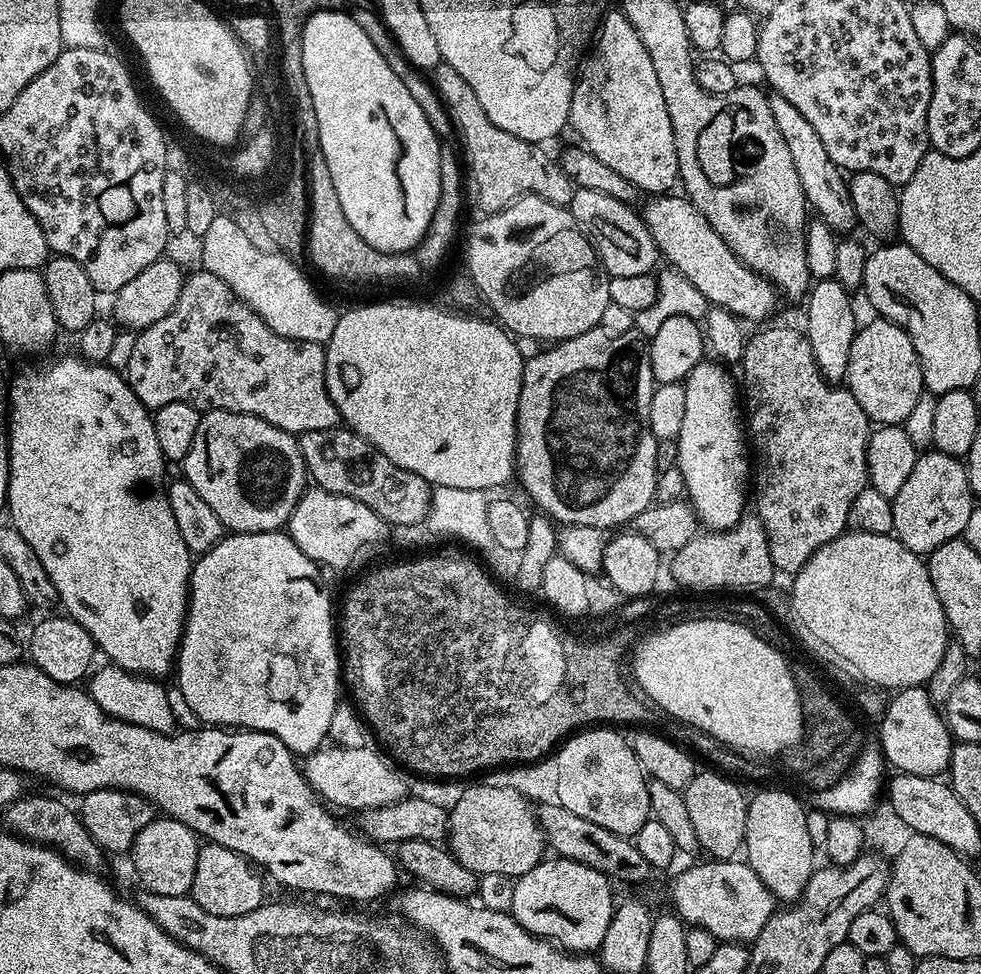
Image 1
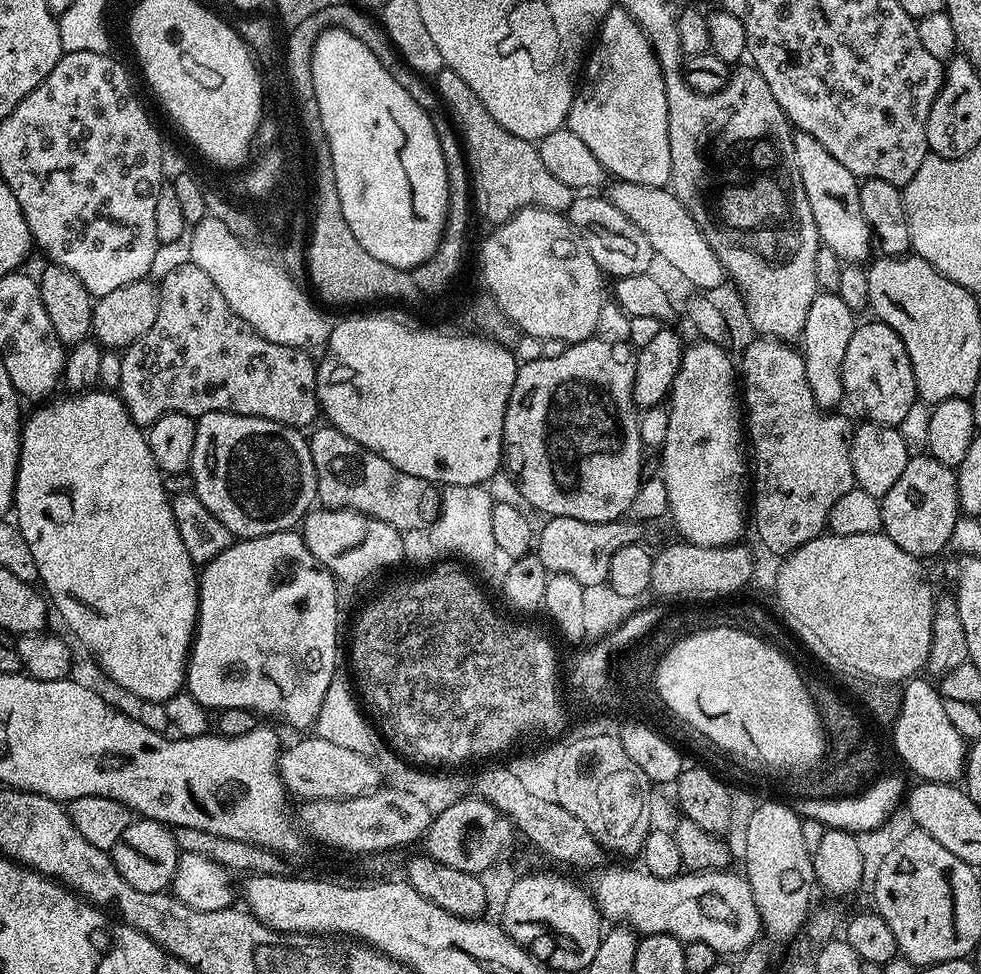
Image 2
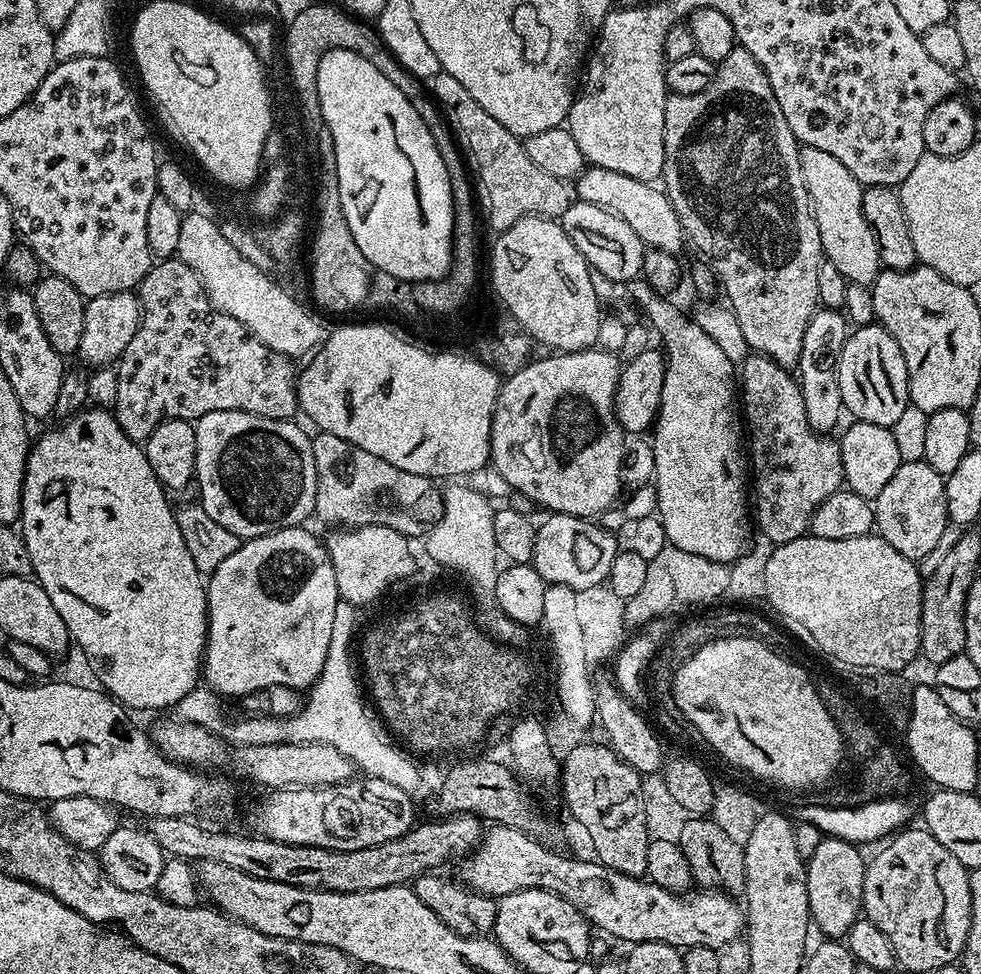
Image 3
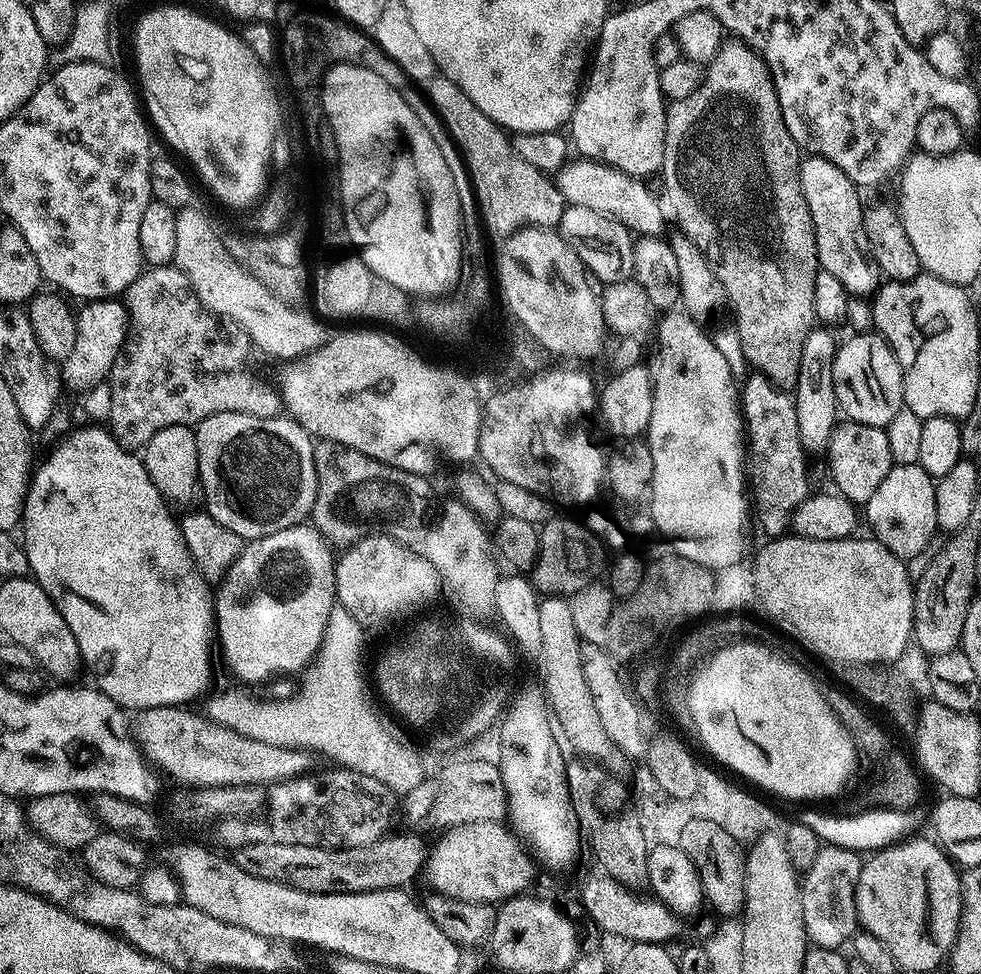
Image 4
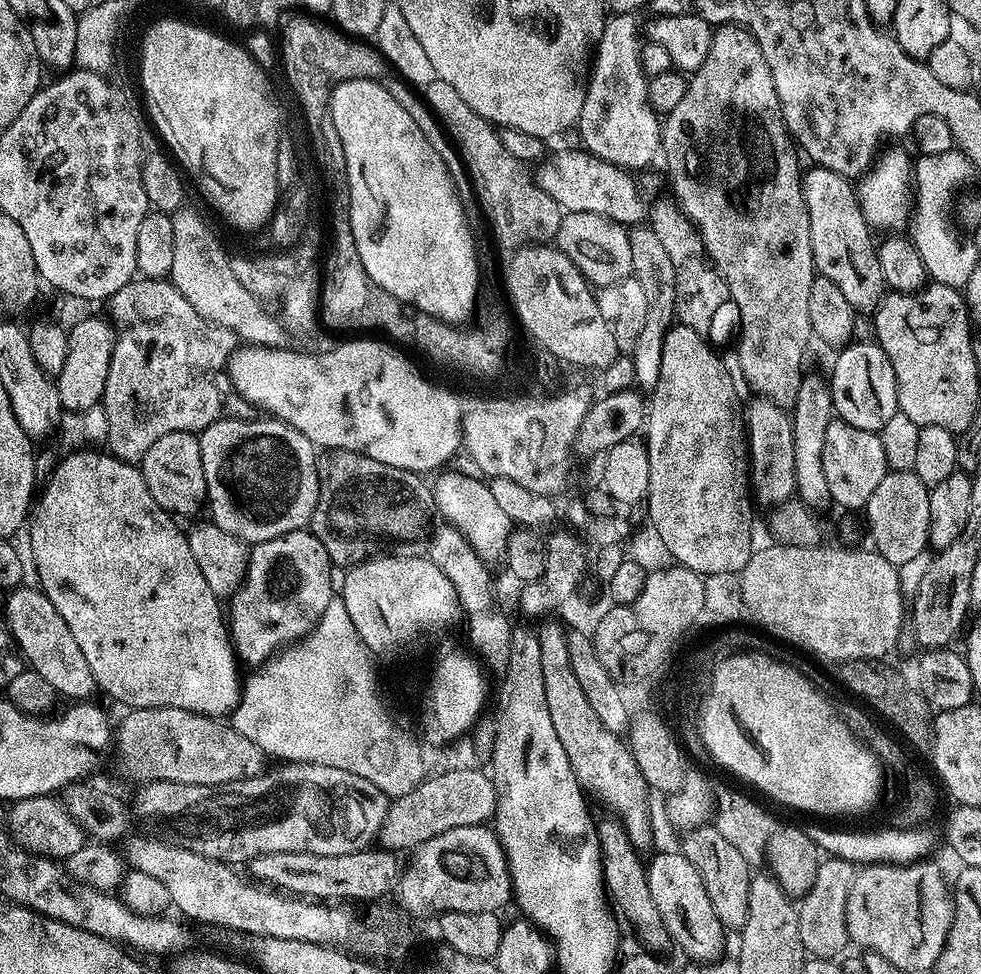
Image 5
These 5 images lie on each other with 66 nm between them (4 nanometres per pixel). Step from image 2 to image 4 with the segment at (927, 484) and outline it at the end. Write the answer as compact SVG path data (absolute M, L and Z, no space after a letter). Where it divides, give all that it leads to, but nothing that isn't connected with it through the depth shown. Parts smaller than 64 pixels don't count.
M893 463L892 469L888 471L886 478L882 478L878 490L874 490L866 505L868 524L872 527L871 535L901 560L909 560L937 535L935 497L936 480L926 474L920 464Z

